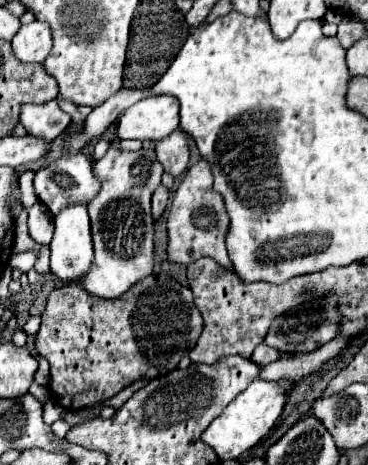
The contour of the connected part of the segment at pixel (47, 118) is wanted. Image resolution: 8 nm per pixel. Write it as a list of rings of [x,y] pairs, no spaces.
[[[57,101],[43,105],[23,105],[21,125],[25,125],[31,135],[51,141],[71,125],[71,117],[57,105]]]

